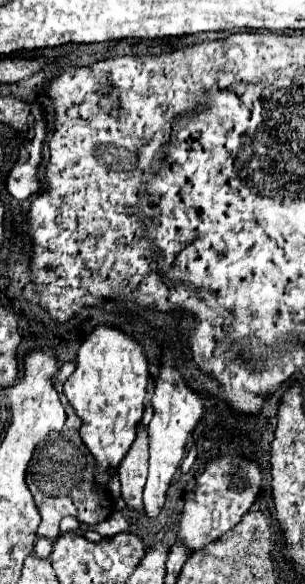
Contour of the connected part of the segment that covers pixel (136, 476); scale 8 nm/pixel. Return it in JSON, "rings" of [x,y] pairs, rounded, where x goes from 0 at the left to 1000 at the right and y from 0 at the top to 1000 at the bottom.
{"rings":[[[452,728],[452,745],[387,796],[387,813],[400,827],[400,851],[426,872],[466,872],[466,837],[479,827],[485,800],[485,738],[472,728]]]}

